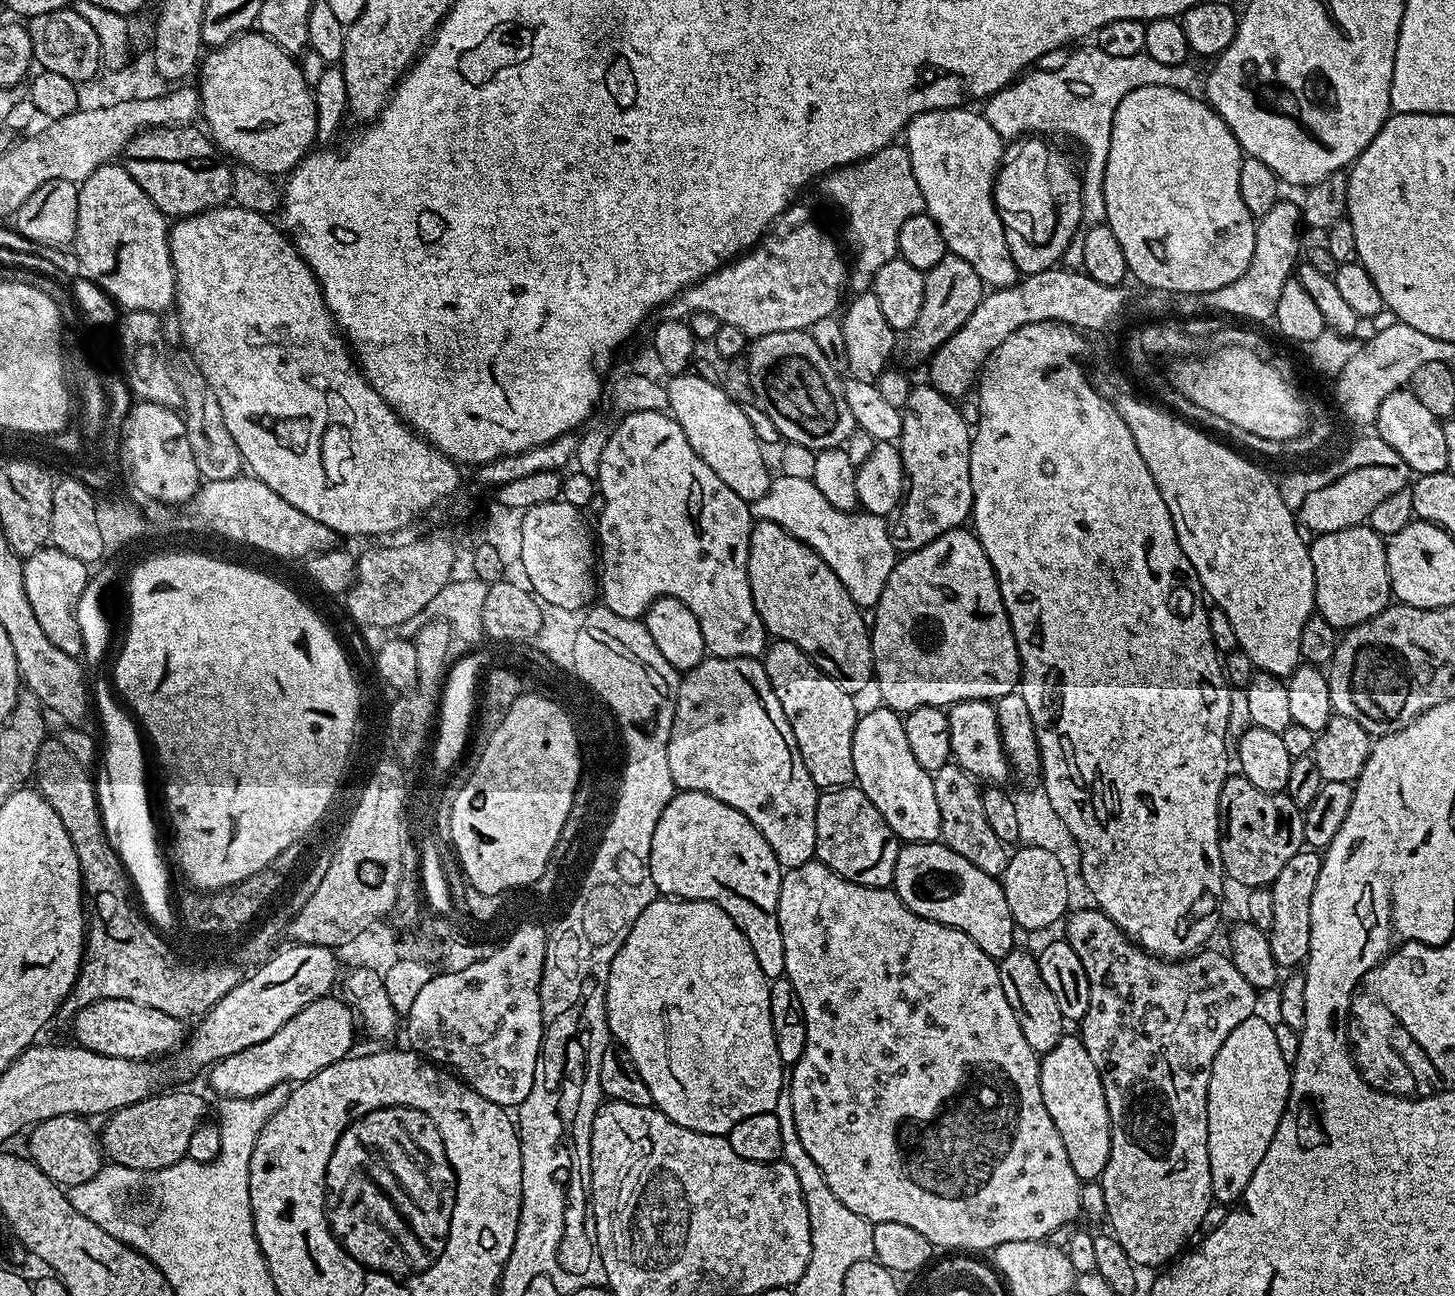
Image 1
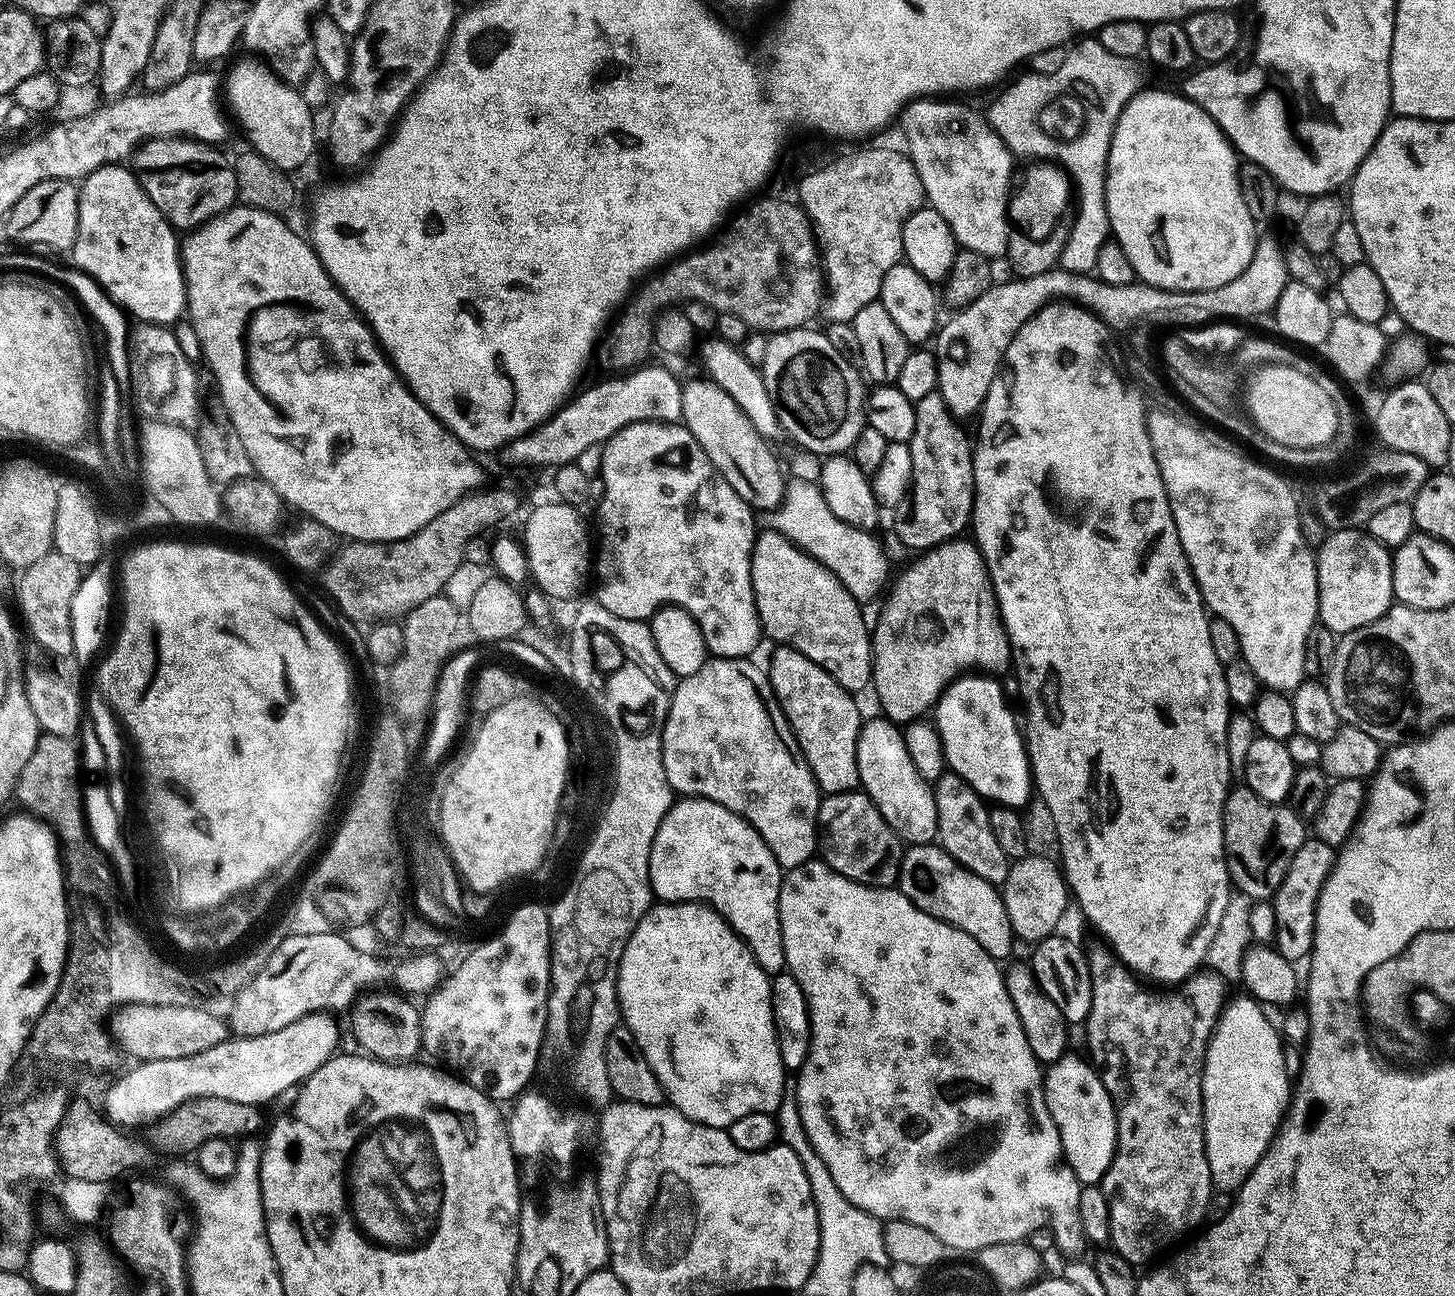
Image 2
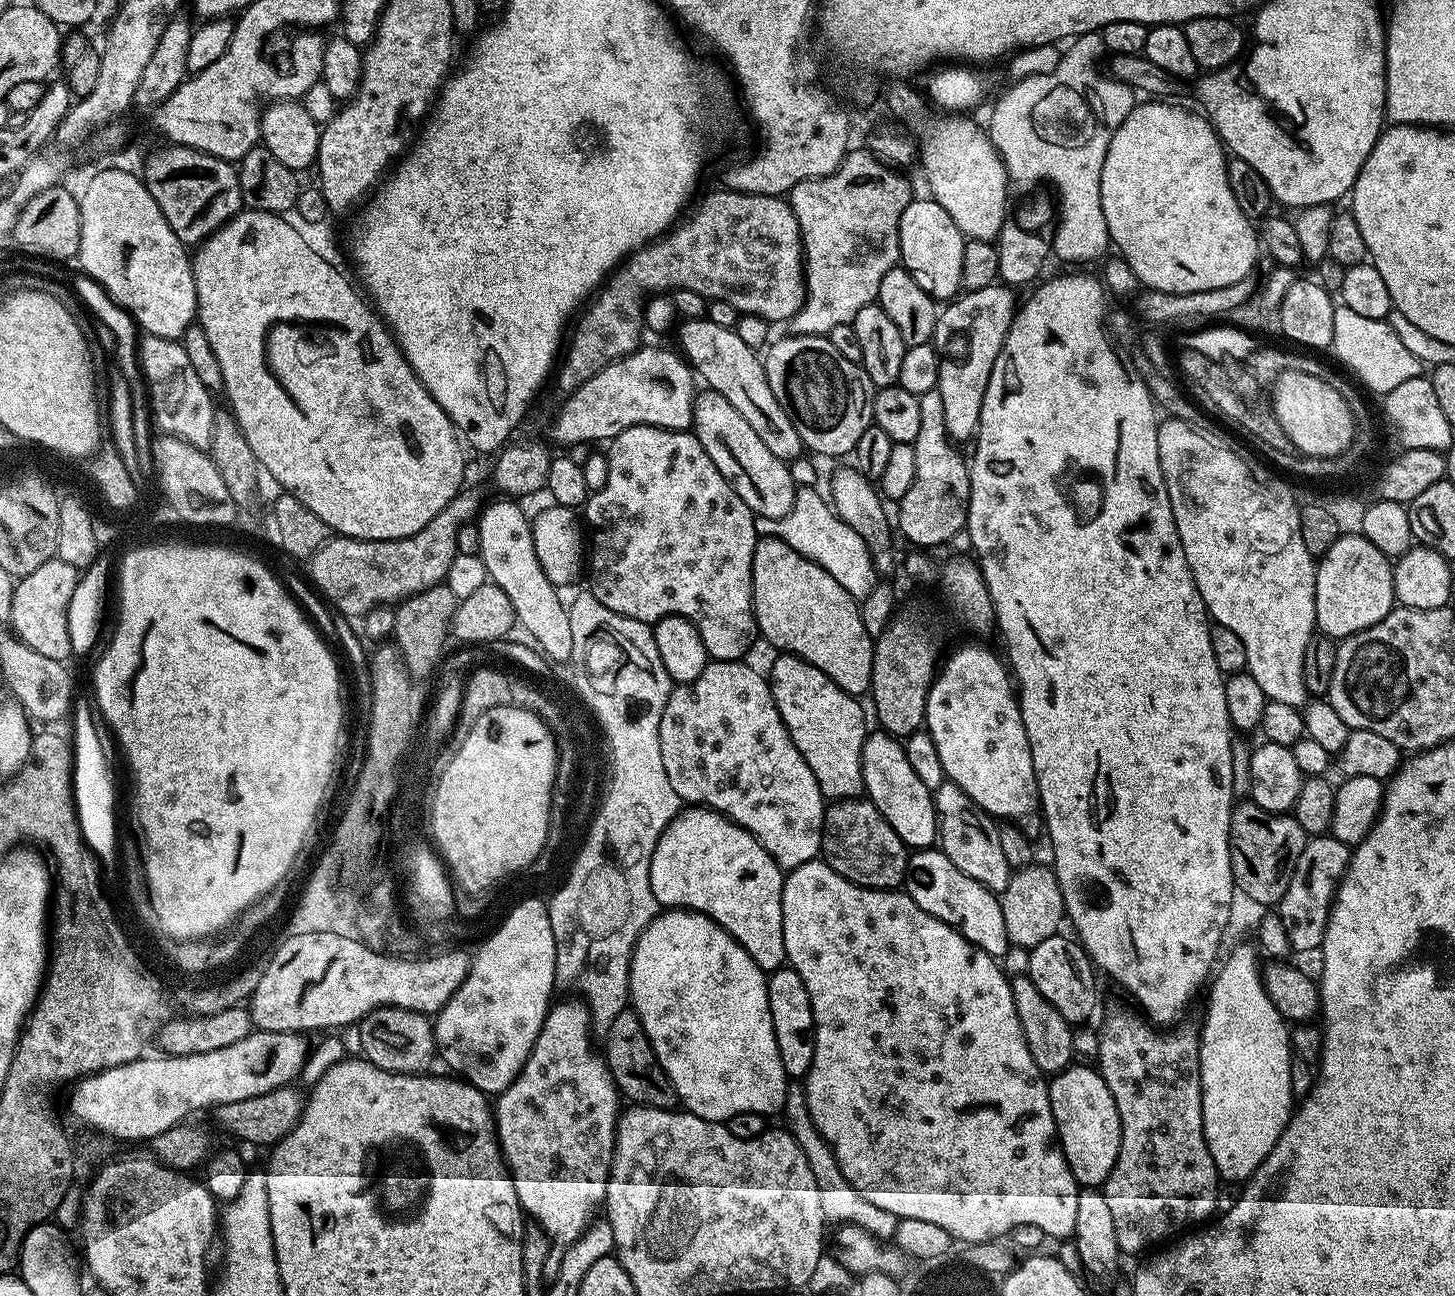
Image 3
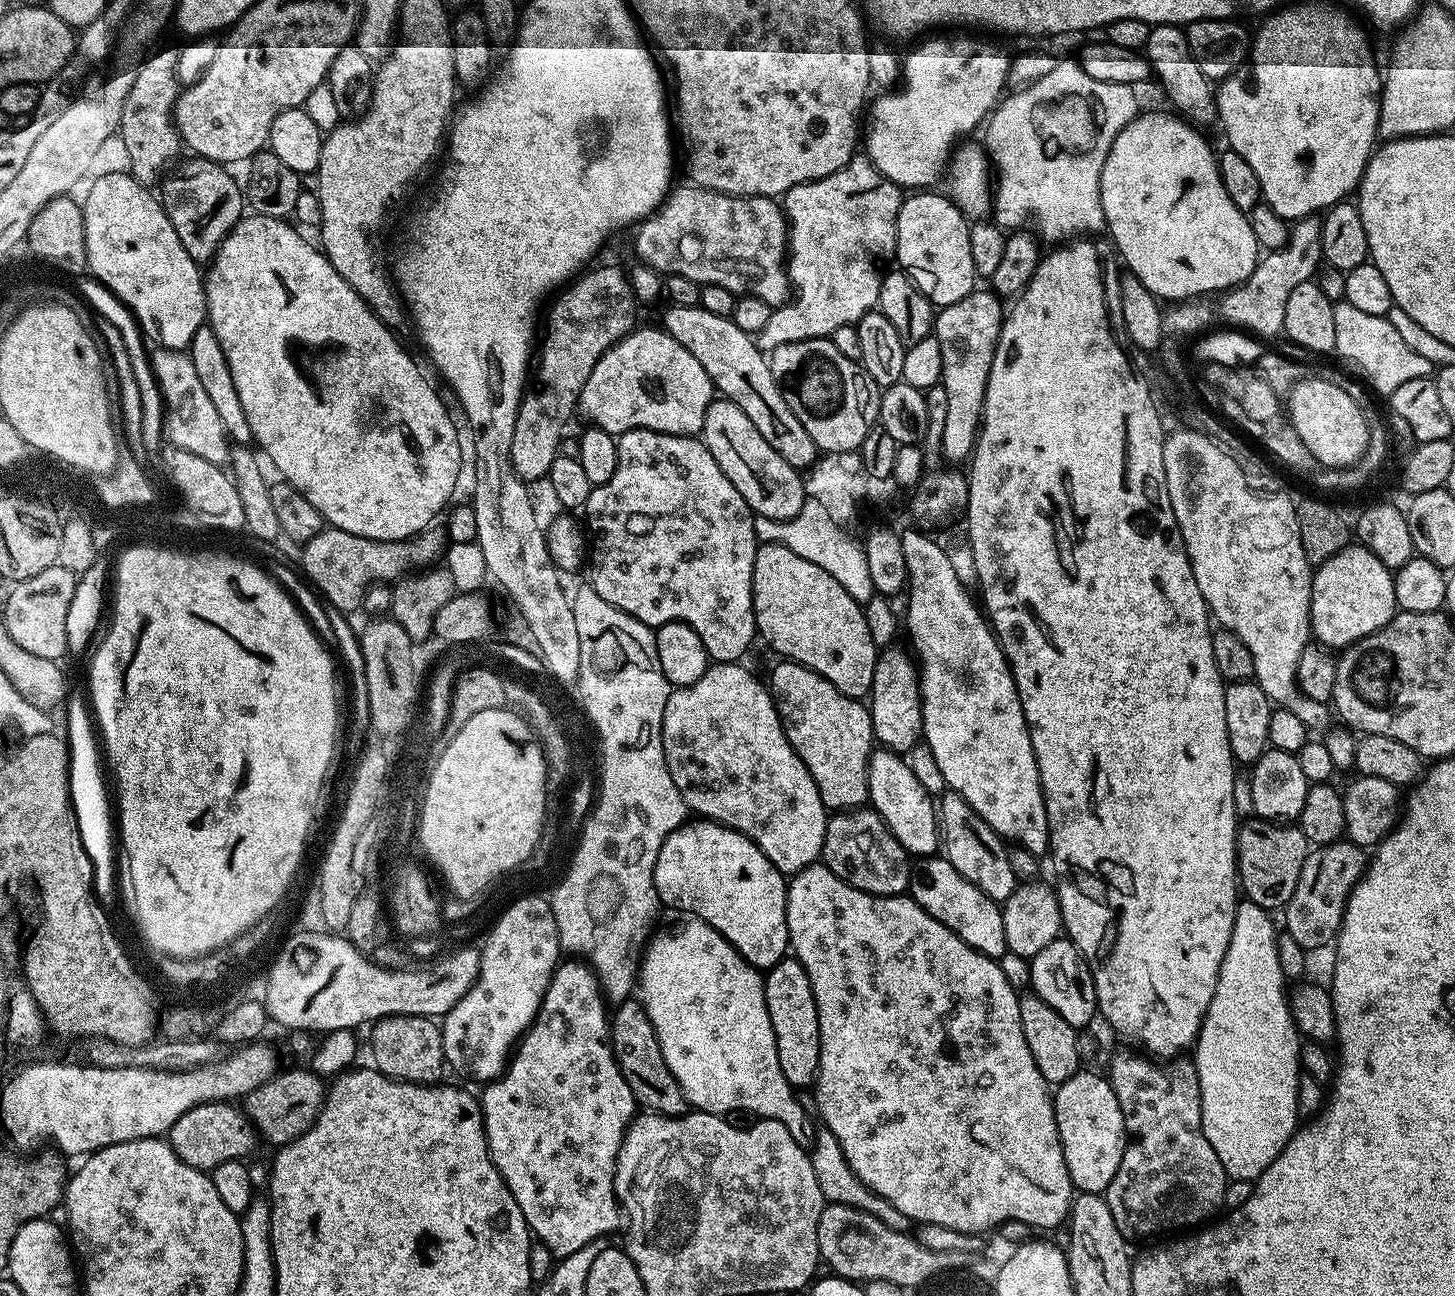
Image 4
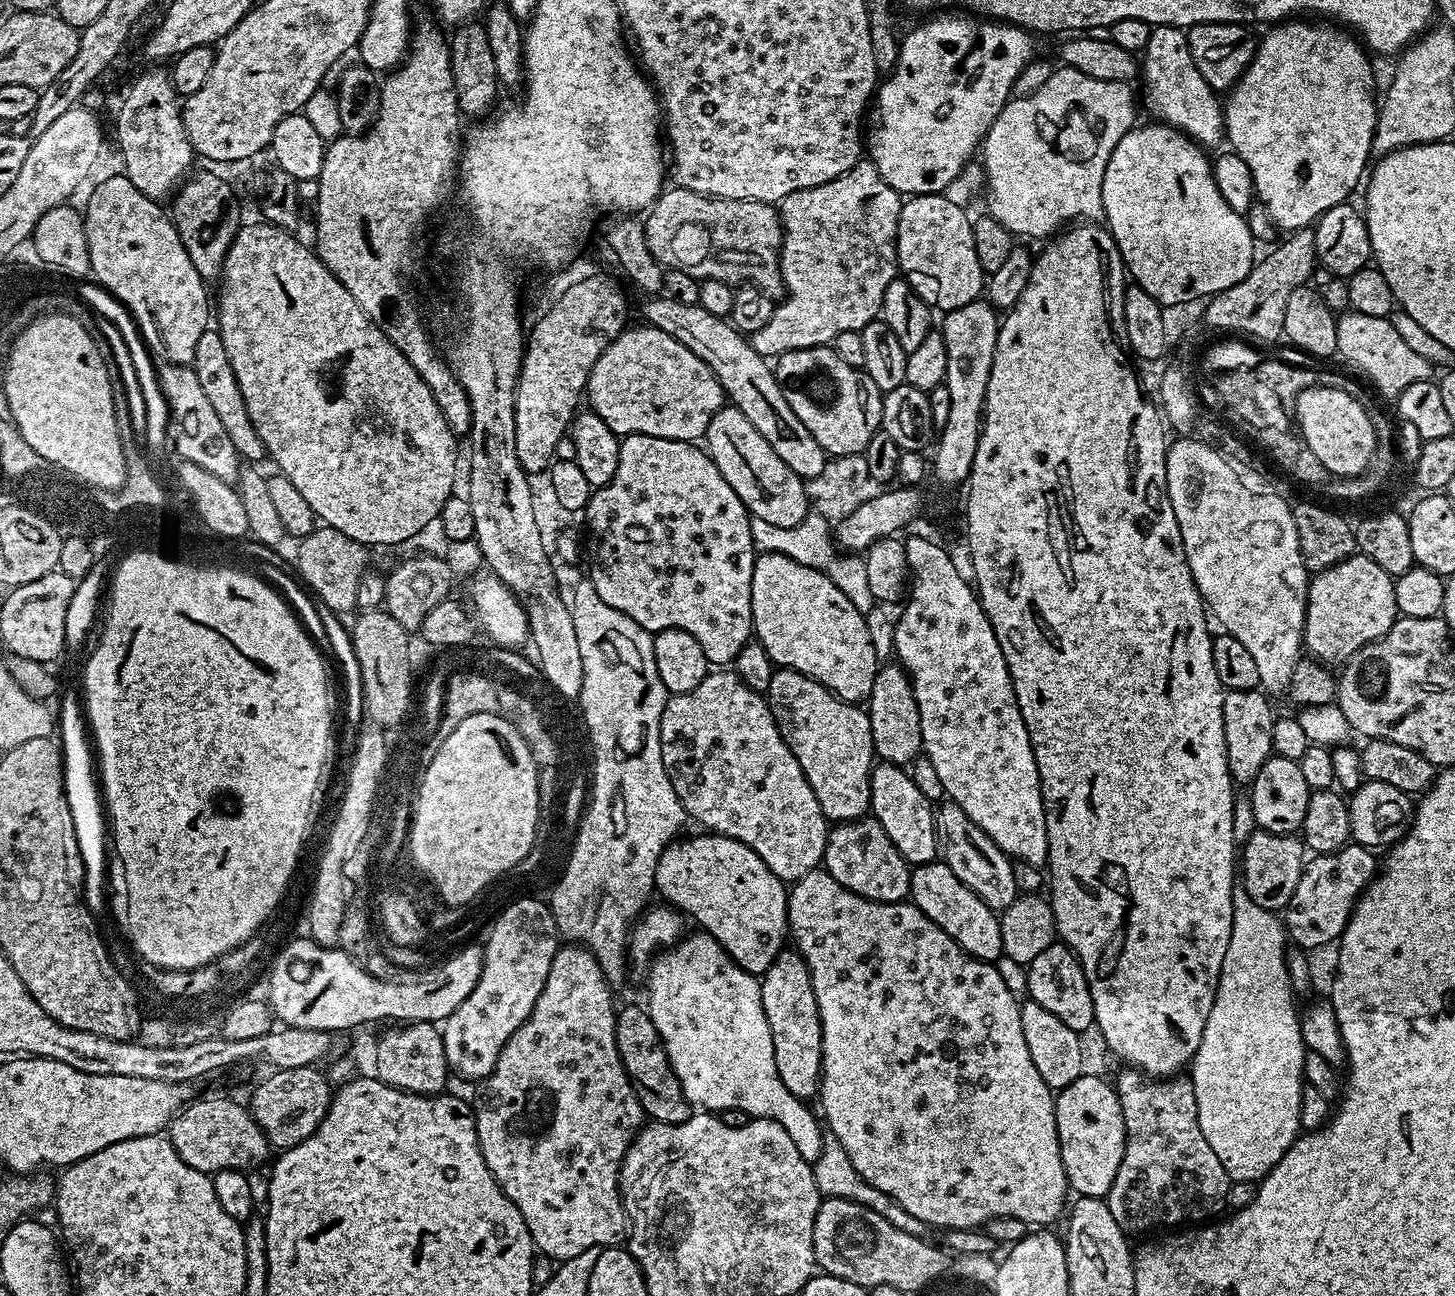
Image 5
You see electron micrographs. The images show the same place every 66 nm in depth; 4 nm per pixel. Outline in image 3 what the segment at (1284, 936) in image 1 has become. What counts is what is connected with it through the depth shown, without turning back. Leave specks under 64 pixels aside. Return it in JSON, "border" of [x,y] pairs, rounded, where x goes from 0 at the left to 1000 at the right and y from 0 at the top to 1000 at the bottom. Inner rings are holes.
{"border":[[[915,644],[903,645],[897,650],[897,654],[889,668],[884,688],[878,697],[878,704],[883,716],[886,729],[891,731],[907,732],[910,728],[910,715],[917,694],[917,688],[926,670],[927,652],[920,650]]]}

